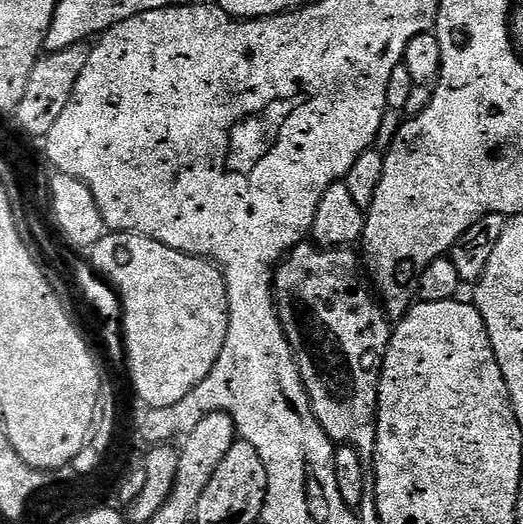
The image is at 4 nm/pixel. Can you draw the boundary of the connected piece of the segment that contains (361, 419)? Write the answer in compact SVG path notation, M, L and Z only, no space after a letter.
M317 243L297 245L276 270L275 296L278 317L286 327L286 335L298 359L298 370L306 384L310 402L314 404L320 427L331 441L351 445L361 452L363 458L370 459L374 455L378 434L382 364L390 346L392 321L381 300L368 288L363 262L354 252L350 247L324 249Z

